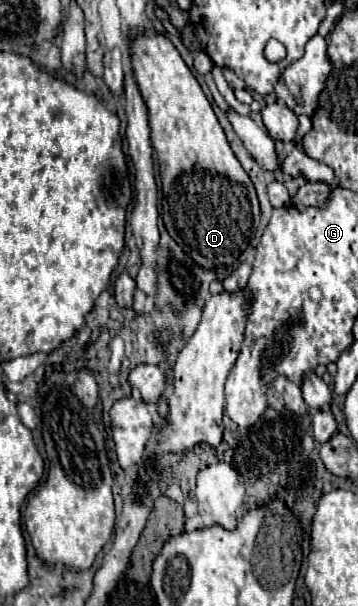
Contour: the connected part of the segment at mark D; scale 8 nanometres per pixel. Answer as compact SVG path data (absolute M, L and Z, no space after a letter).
M142 35L132 43L130 57L132 57L132 69L140 93L150 113L150 129L152 129L150 139L152 139L152 147L158 153L160 179L164 191L162 197L164 225L170 237L178 241L178 245L194 261L194 265L210 271L222 269L230 273L234 263L238 261L238 255L242 255L244 249L250 245L250 239L254 239L256 229L260 225L260 205L258 205L256 189L248 173L242 169L242 165L238 165L238 159L234 157L234 151L228 145L224 129L220 127L210 101L206 99L192 71L182 61L176 47L164 35L156 35L156 37Z

